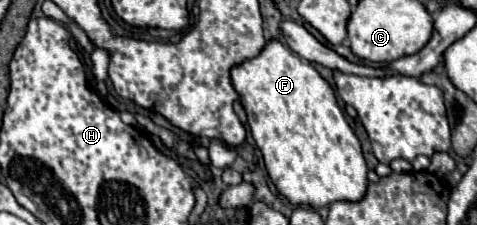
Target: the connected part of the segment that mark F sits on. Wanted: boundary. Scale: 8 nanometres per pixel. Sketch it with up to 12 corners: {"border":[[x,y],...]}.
{"border":[[280,39],[234,65],[294,205],[358,201],[368,167],[334,89]]}

